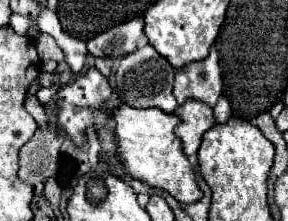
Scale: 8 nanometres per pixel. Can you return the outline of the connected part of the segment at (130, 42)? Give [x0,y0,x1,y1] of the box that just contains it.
[87,20,143,58]

